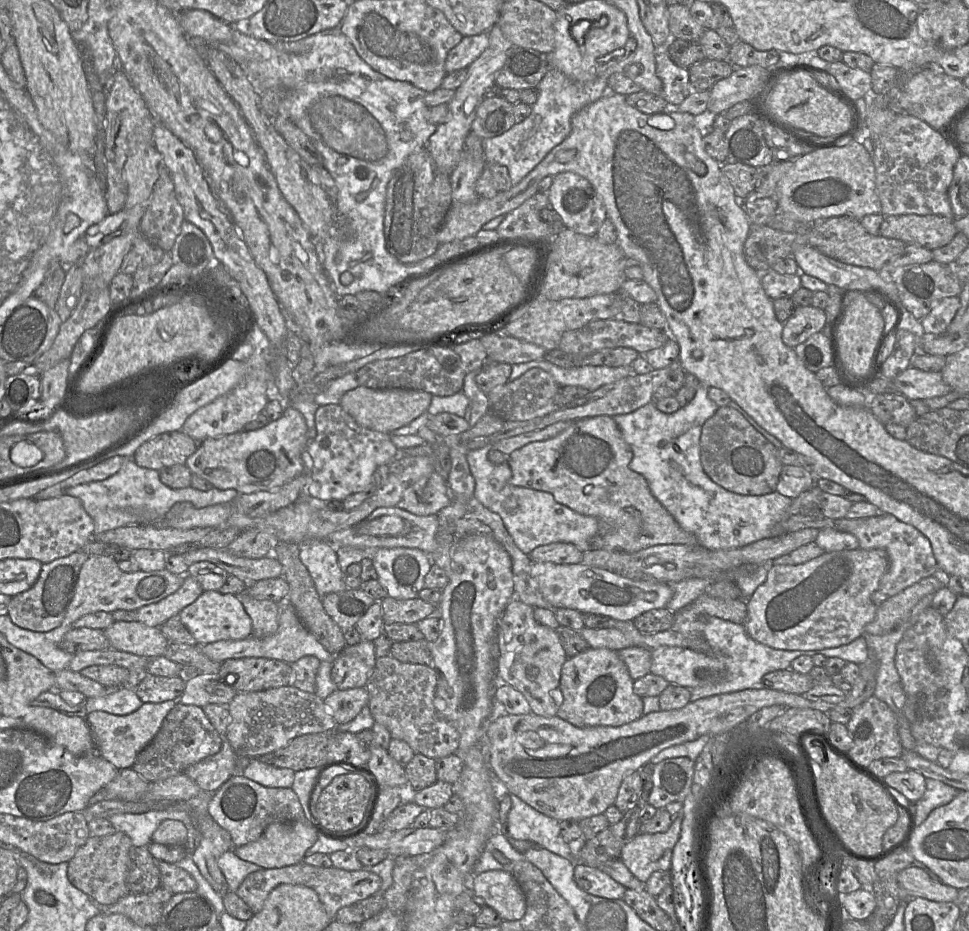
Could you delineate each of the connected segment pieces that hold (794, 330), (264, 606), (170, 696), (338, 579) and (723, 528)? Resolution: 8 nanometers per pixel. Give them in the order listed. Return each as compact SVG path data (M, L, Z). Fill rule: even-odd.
M812 305L798 306L795 313L783 323L782 340L785 345L795 348L821 331L826 333L826 311Z
M247 592L239 599L252 621L252 636L265 638L273 635L278 629L278 605L269 600L256 600Z
M144 674L134 690L142 703L178 701L185 689L185 680L180 676L161 677Z
M309 538L299 543L299 552L320 598L347 589L335 549L329 543Z
M701 384L693 400L672 414L663 413L652 401L631 413L612 418L632 450L630 469L646 479L652 495L679 526L692 534L703 548L736 549L769 538L793 499L777 490L765 495L737 494L724 489L707 476L700 460L700 436L703 424L719 408L708 397L708 389L708 386Z

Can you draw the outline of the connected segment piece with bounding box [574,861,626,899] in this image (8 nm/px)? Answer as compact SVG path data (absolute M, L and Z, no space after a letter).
M575 862L574 880L577 886L593 896L623 899L626 888L597 868Z

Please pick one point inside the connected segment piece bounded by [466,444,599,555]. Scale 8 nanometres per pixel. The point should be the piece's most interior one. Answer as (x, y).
(533, 518)

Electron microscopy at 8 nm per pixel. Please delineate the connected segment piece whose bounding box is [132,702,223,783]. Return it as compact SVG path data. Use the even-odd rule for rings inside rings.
M177 702L152 741L136 756L132 769L149 783L165 780L218 753L222 743L223 736L216 731L201 707Z

